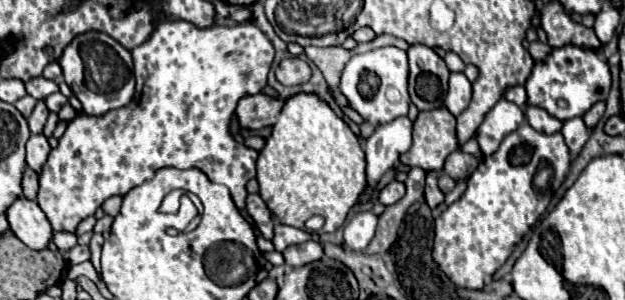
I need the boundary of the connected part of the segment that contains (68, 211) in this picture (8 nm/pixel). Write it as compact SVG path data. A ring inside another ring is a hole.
M161 16L151 38L133 48L131 54L137 80L133 100L125 108L117 108L105 116L85 116L85 112L77 112L77 116L67 124L65 134L59 138L59 146L51 150L43 172L39 174L37 204L49 218L53 230L75 232L79 222L95 214L95 210L107 198L115 194L125 196L133 186L153 178L159 168L199 168L209 176L211 182L221 182L229 188L231 198L239 210L243 210L246 205L246 211L253 218L257 230L263 234L263 238L267 238L259 240L259 248L263 252L273 252L275 248L269 242L273 238L275 226L271 212L259 193L247 196L246 190L247 182L255 178L255 160L259 152L235 142L229 130L239 98L261 92L267 86L267 72L275 56L273 44L253 24L239 24L233 28L213 26L201 30L189 22L171 22Z

